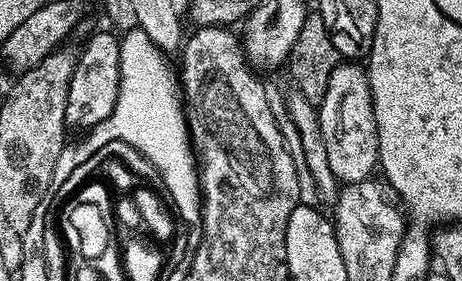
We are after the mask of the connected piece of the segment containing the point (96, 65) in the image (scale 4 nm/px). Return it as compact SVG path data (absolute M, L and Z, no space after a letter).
M107 31L94 33L85 42L84 49L79 49L74 74L70 78L70 90L66 94L66 125L69 129L91 130L110 118L114 102L118 102L120 42L115 31Z

